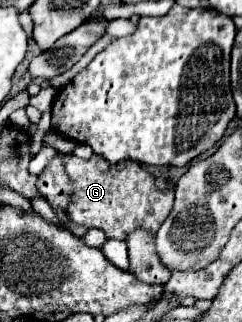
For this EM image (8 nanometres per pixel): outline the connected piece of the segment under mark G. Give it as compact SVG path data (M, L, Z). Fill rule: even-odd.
M61 154L61 158L63 158L65 172L69 176L69 182L73 186L73 196L67 206L67 216L75 224L81 224L87 228L99 228L105 232L107 238L117 238L117 240L127 240L127 236L139 228L147 230L155 236L159 226L163 224L163 220L167 218L167 214L173 208L173 194L175 194L173 188L161 190L157 186L157 178L143 164L139 164L135 160L123 160L121 164L111 164L99 154L93 154L89 160L83 160L75 154Z

